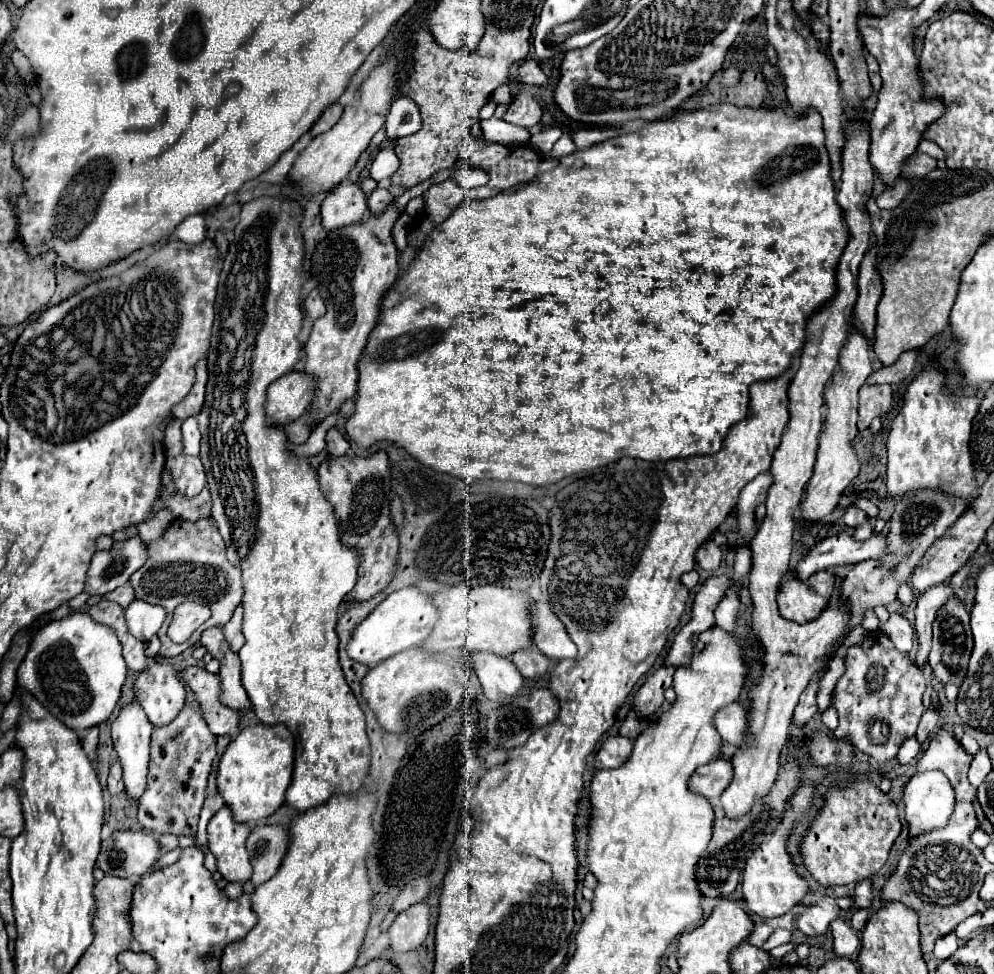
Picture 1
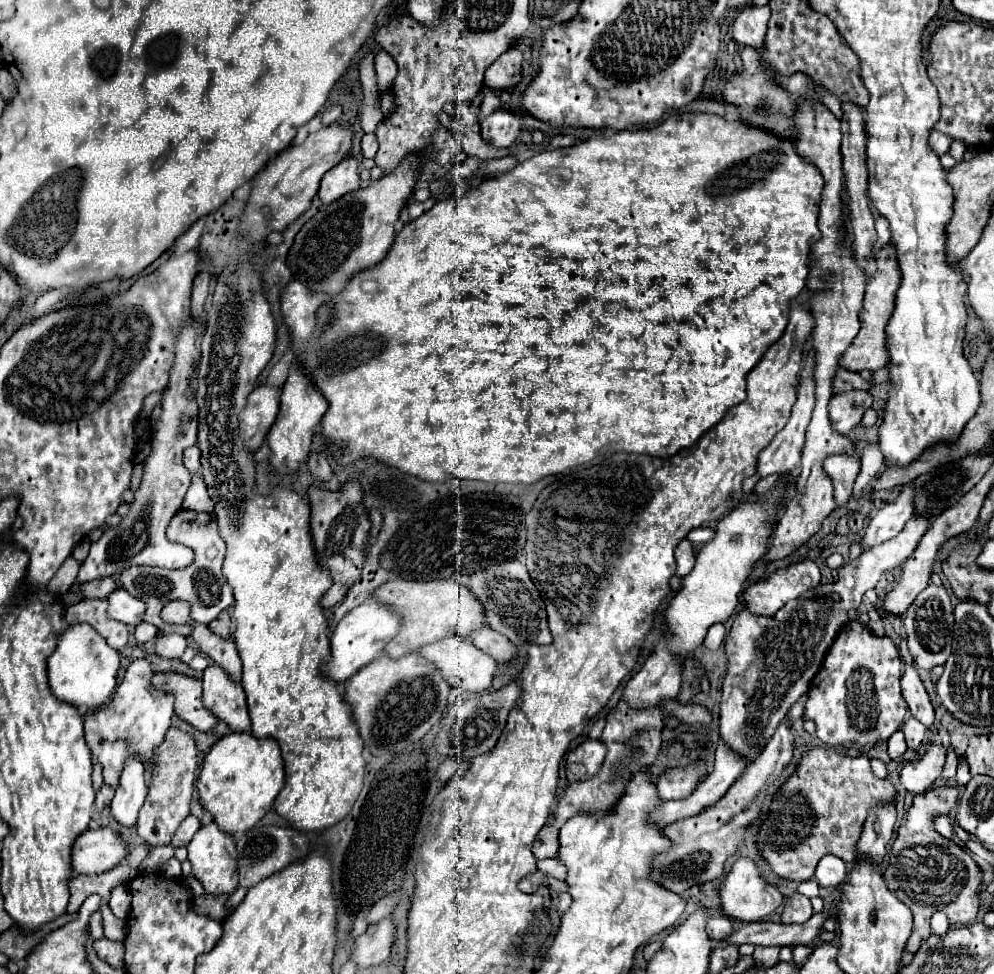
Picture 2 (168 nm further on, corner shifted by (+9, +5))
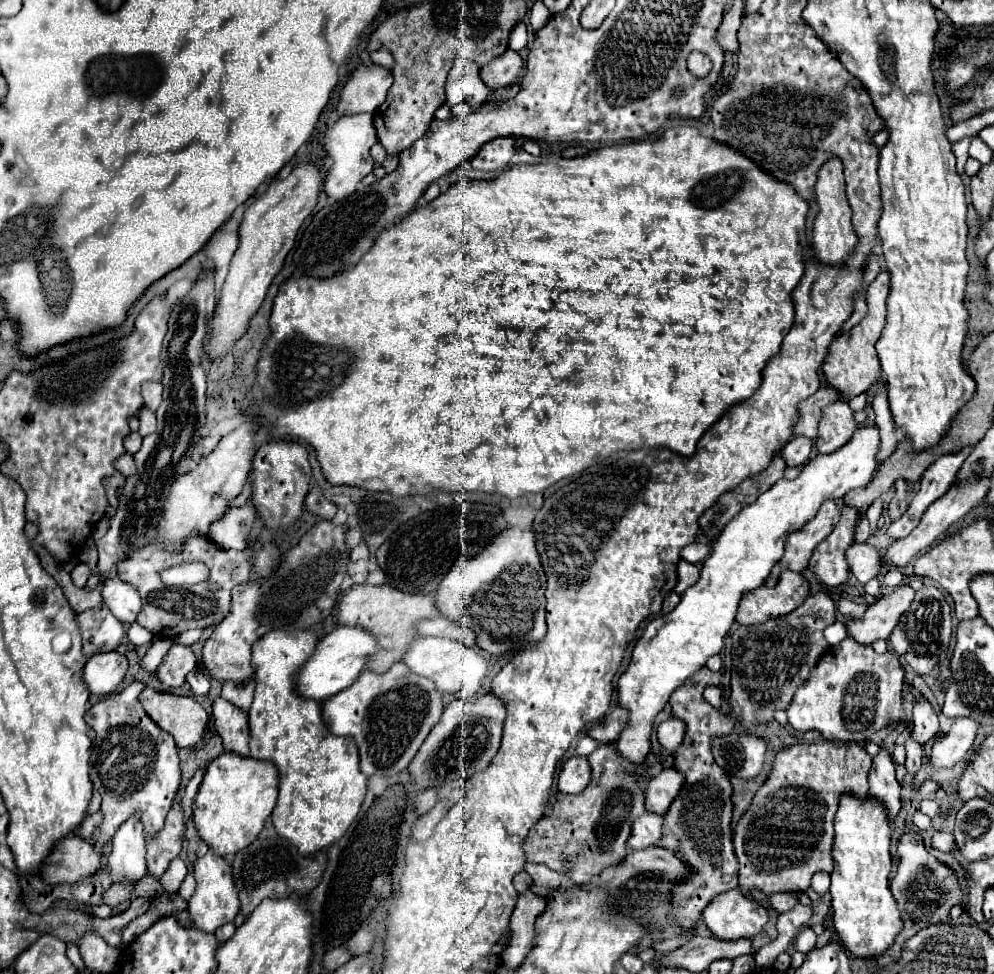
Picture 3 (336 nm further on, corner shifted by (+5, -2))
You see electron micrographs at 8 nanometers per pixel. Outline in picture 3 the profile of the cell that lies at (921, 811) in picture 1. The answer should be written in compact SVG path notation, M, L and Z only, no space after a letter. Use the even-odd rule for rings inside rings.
M959 718L953 722L951 730L943 736L937 736L931 746L931 764L935 768L953 768L957 762L961 762L969 748L973 746L973 740L977 736L977 722Z

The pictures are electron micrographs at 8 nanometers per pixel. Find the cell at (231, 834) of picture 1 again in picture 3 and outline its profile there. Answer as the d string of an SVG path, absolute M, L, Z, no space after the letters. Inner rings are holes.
M209 850L205 856L195 860L195 880L197 880L197 890L189 900L187 910L197 930L215 932L225 922L231 922L239 912L239 898L237 898L233 874L231 874L231 864L223 856L217 856Z

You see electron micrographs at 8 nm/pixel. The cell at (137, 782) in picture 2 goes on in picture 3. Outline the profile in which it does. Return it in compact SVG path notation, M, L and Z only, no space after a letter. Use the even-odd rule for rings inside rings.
M131 814L123 828L113 836L113 850L109 854L109 870L113 882L125 878L141 880L147 872L145 866L145 830L139 820L139 814Z

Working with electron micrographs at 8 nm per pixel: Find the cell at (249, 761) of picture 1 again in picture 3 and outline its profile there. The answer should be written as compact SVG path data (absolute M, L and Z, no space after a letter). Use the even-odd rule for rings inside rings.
M223 752L205 770L201 788L195 798L193 820L199 836L207 846L219 854L235 854L249 846L263 830L265 820L271 816L277 802L279 772L273 762L241 756L235 752Z

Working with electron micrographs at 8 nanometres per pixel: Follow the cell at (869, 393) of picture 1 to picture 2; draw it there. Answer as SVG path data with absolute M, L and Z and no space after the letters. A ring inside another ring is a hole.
M847 391L833 395L829 401L829 419L837 433L847 435L855 425L859 425L865 409L869 409L873 397L867 391Z

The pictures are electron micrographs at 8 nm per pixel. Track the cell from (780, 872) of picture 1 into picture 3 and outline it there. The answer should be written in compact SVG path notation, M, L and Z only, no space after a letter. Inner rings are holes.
M735 888L715 896L703 910L703 920L713 936L721 940L739 940L759 934L769 922L769 912L765 904Z

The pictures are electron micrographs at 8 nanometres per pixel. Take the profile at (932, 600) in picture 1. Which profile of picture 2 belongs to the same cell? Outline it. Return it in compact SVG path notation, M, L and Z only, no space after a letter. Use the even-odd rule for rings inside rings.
M907 665L903 677L901 677L901 691L903 691L903 699L911 711L911 715L921 721L923 725L931 727L935 713L933 713L933 705L929 701L929 695L917 675L917 669L913 665Z

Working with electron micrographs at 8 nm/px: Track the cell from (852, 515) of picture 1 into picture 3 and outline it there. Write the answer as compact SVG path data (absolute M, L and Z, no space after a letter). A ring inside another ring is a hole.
M859 428L853 434L853 438L845 446L841 446L839 450L835 450L831 454L819 454L819 456L811 458L809 464L803 466L803 470L799 472L799 476L795 480L775 482L775 486L771 486L767 492L763 492L753 504L745 506L725 526L725 530L713 540L711 552L701 564L699 582L695 586L687 588L681 594L681 602L675 606L675 610L671 610L669 614L657 616L655 620L651 620L647 624L643 636L637 640L637 644L633 648L633 656L631 656L627 672L623 672L621 678L619 678L619 688L617 688L619 704L629 710L629 726L621 732L621 736L617 740L617 748L623 754L627 764L645 760L645 756L651 750L649 736L651 736L651 730L653 730L655 716L663 710L669 696L679 686L683 686L683 682L687 678L691 678L695 672L699 672L713 654L719 654L719 650L723 648L725 636L735 626L735 616L737 616L739 602L741 602L743 594L747 590L753 590L753 588L759 588L759 586L765 584L765 578L769 576L773 564L779 562L781 556L783 556L783 544L785 544L787 536L791 532L799 530L801 526L805 526L817 514L821 502L825 502L825 500L843 500L843 496L849 490L867 486L867 482L873 478L873 472L875 472L877 446L879 446L877 428Z

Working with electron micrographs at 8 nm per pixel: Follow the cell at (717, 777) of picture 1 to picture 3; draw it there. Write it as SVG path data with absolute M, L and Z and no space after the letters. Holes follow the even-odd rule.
M667 768L661 774L653 776L645 786L645 808L657 814L665 814L671 802L679 796L683 782L683 774L679 774L675 768Z

